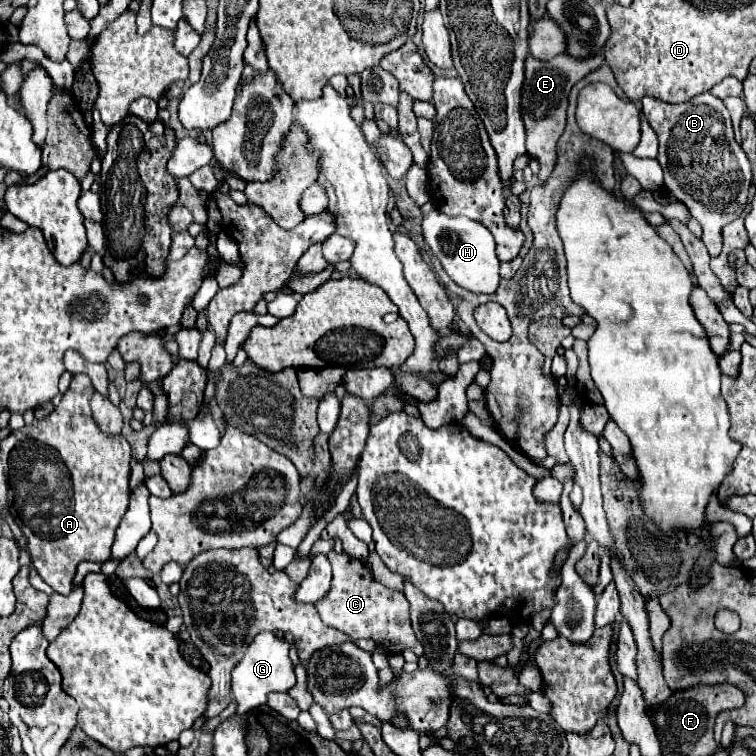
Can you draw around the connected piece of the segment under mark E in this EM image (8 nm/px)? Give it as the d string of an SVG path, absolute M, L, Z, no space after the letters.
M567 53L557 55L553 61L539 61L533 55L527 57L525 63L525 83L521 97L521 113L527 129L527 153L541 163L539 179L547 181L557 161L557 141L565 129L565 113L567 113L567 95L571 87L583 79L587 73L595 71L603 63L603 53L597 53L587 59L575 59Z

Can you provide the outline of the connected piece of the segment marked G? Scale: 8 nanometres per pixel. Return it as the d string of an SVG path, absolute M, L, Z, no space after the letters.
M259 633L251 641L245 657L233 669L231 691L239 703L237 713L247 713L247 711L267 703L269 693L289 691L295 685L295 673L293 673L293 661L289 657L289 649L291 649L291 645L273 633Z

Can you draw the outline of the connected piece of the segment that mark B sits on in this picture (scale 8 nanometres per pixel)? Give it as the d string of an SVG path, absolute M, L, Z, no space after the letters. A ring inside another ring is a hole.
M699 93L675 105L655 97L643 97L641 111L659 137L657 161L665 173L663 187L685 203L689 213L699 221L709 255L719 255L723 245L721 229L741 215L751 185L751 163L733 137L731 117L723 101L711 93Z

